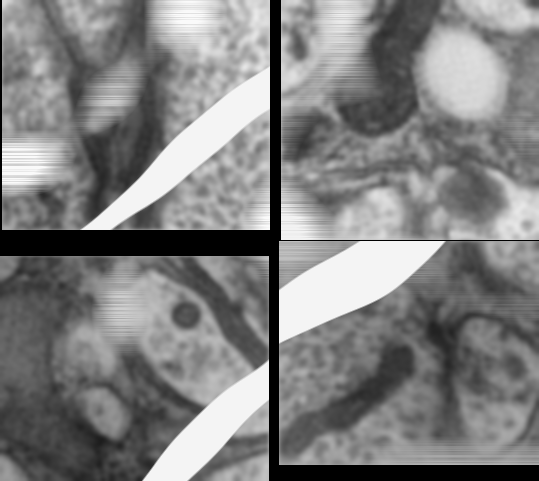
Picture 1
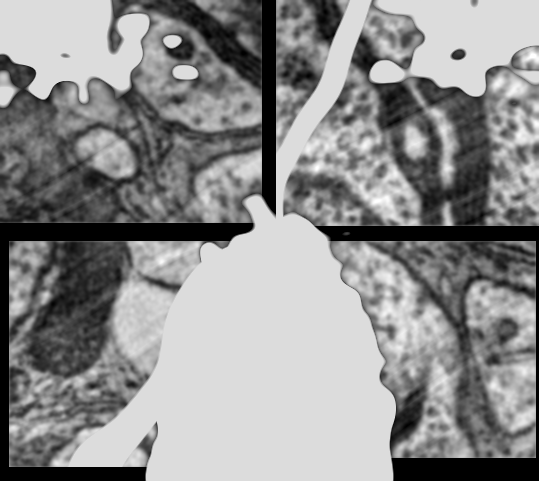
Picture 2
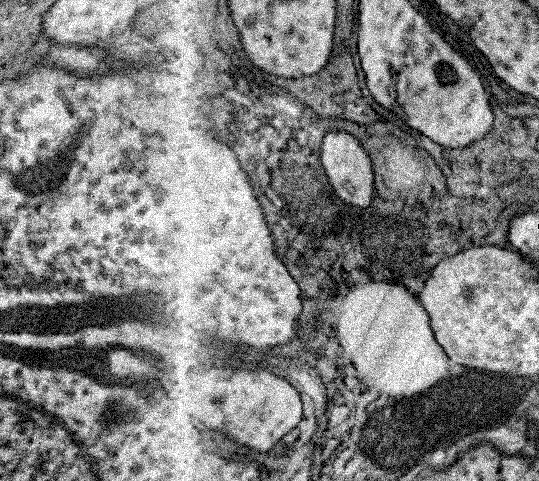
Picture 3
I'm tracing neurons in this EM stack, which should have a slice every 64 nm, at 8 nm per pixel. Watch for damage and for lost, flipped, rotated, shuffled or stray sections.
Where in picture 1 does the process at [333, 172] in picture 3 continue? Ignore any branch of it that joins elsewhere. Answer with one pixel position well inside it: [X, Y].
[101, 408]

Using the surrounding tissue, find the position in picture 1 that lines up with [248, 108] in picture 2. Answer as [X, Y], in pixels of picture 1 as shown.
[264, 414]

